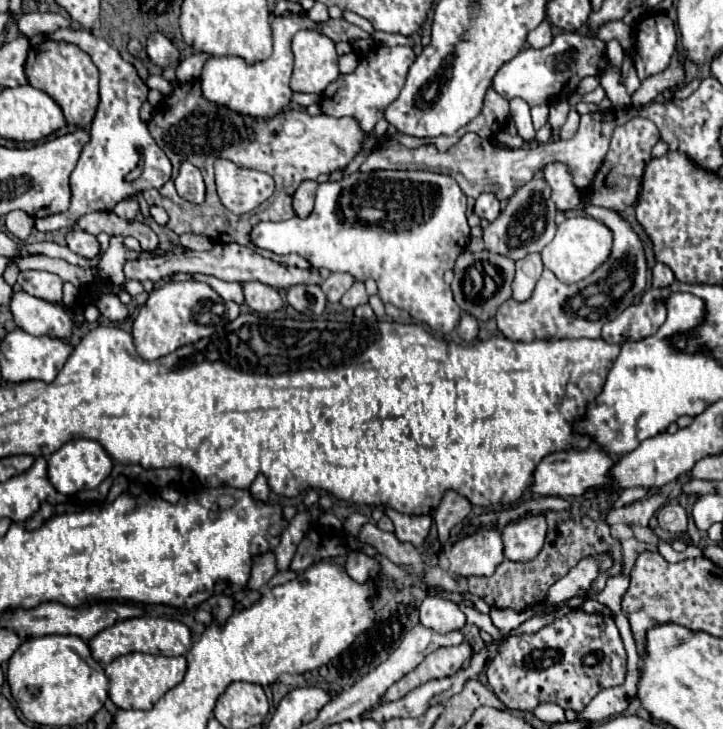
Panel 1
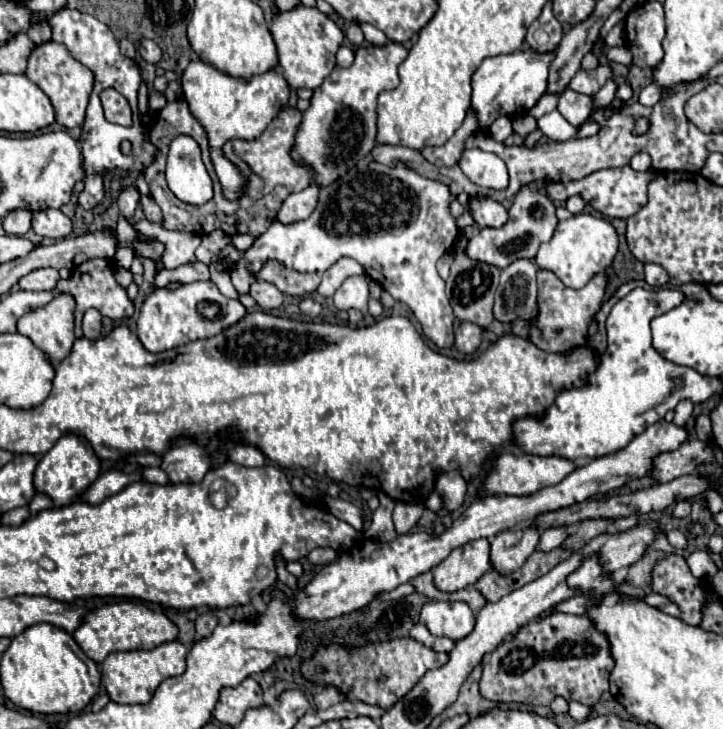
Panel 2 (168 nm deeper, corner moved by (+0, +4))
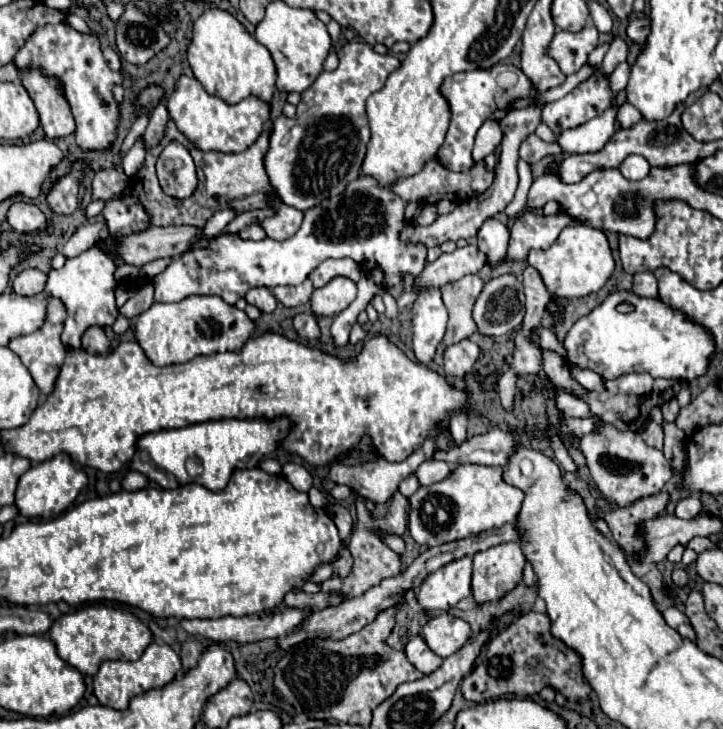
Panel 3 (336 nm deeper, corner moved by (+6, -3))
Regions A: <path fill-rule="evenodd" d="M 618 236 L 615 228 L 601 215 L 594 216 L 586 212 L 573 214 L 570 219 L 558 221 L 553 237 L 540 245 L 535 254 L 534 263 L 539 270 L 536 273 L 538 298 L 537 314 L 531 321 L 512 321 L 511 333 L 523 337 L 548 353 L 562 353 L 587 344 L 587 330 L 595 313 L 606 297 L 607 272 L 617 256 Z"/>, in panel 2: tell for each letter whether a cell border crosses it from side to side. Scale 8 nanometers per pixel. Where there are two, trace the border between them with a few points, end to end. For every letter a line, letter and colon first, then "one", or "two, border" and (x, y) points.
A: two, border (539, 269), (550, 270), (571, 288), (580, 288), (595, 274), (603, 271), (606, 273)

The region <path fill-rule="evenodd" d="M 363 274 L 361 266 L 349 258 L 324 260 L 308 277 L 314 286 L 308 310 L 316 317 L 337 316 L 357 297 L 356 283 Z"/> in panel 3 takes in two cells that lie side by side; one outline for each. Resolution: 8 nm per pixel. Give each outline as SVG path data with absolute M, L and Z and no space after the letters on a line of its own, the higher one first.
M349 258L328 259L315 268L308 279L311 279L314 289L318 289L336 279L336 276L345 276L357 283L363 274L361 266Z
M336 276L323 288L314 289L308 310L315 313L316 317L334 317L353 303L357 294L353 280Z

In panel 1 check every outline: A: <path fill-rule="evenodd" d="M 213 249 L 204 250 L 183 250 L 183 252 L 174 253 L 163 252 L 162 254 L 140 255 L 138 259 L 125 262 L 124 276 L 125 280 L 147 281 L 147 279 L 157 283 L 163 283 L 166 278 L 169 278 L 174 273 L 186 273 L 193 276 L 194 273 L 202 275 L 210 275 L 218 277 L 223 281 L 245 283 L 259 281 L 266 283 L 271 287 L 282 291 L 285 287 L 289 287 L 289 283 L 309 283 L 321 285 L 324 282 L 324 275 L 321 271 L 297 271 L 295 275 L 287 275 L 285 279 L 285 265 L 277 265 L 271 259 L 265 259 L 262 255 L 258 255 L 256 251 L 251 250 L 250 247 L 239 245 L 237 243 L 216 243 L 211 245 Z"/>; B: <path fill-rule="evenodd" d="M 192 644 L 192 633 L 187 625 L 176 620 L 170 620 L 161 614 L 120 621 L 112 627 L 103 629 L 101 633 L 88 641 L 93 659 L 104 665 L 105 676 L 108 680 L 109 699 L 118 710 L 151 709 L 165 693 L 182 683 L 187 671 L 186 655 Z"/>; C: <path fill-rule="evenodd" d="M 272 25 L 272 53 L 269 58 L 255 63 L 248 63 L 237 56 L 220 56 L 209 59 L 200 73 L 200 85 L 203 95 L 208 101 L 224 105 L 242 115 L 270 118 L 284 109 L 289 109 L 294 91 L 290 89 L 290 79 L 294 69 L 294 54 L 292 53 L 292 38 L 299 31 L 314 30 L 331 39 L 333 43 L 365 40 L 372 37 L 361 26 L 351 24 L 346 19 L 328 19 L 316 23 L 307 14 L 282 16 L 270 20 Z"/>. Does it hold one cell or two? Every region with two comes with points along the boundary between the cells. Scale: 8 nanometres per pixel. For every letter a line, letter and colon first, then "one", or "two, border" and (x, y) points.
A: one
B: two, border (185, 656), (167, 656), (165, 654), (133, 651), (114, 658), (104, 666)
C: one

